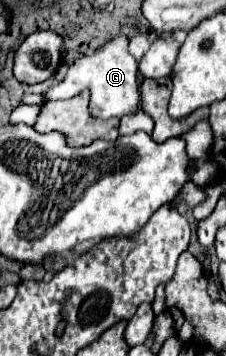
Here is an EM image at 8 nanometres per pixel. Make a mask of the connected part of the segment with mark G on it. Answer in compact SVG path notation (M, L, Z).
M115 37L113 41L105 43L103 47L99 47L93 55L89 57L79 57L69 69L67 75L61 83L53 85L47 91L47 99L45 101L55 101L55 99L69 99L75 97L81 91L89 91L91 93L91 101L89 101L89 111L93 117L99 119L111 119L111 117L125 117L125 115L133 115L139 109L141 97L139 97L139 83L137 83L137 61L133 59L133 55L127 51L127 37Z

